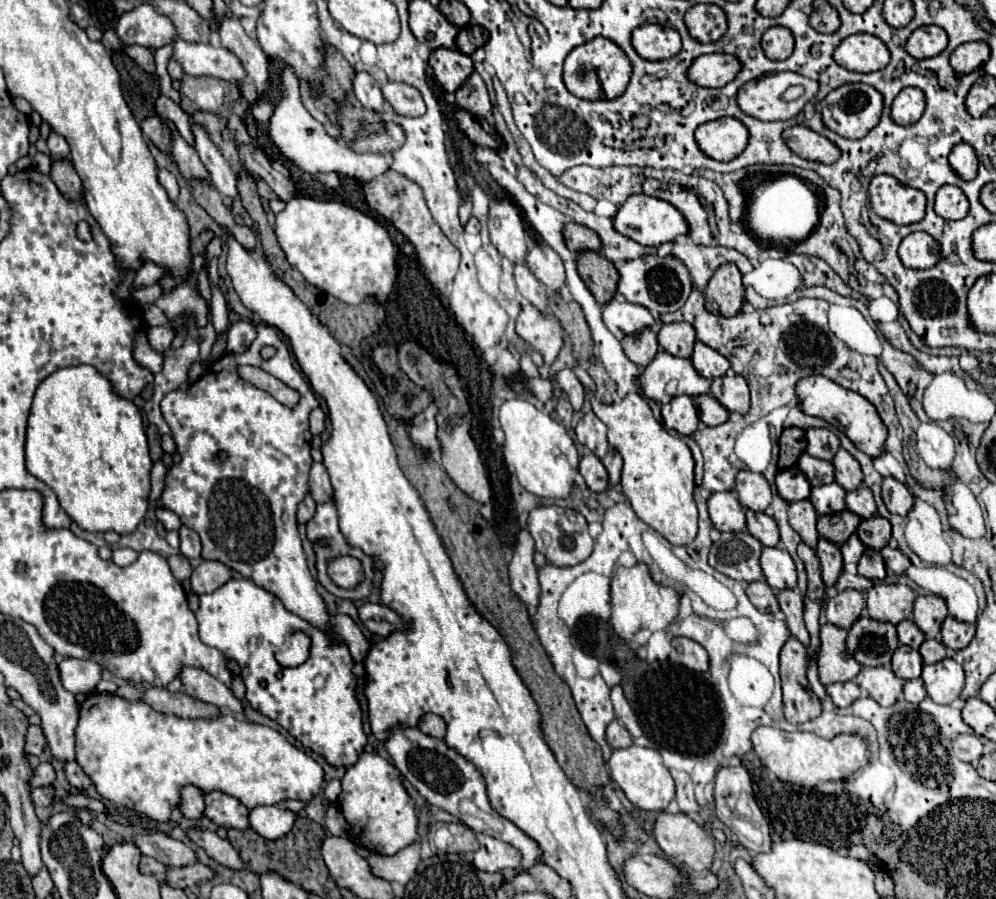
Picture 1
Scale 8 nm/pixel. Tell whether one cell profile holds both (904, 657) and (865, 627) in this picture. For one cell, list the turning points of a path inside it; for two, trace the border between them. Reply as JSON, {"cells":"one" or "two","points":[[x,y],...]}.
{"cells":"two","points":[[891,668],[893,654],[900,645]]}

